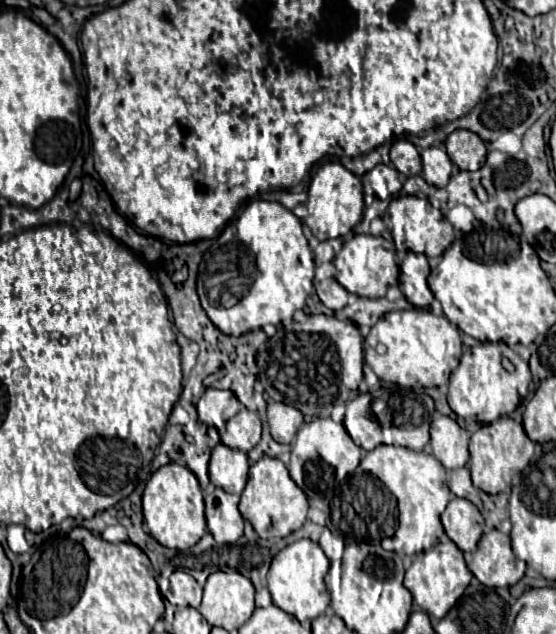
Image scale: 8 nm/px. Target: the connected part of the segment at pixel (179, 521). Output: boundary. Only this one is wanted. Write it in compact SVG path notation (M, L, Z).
M179 464L161 466L143 490L143 516L151 536L165 548L187 550L205 534L205 505L195 474Z

